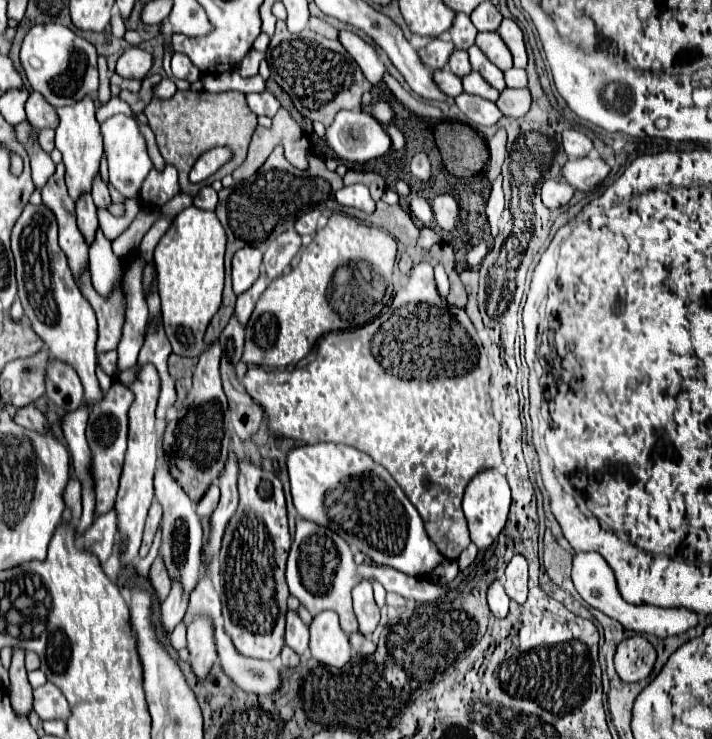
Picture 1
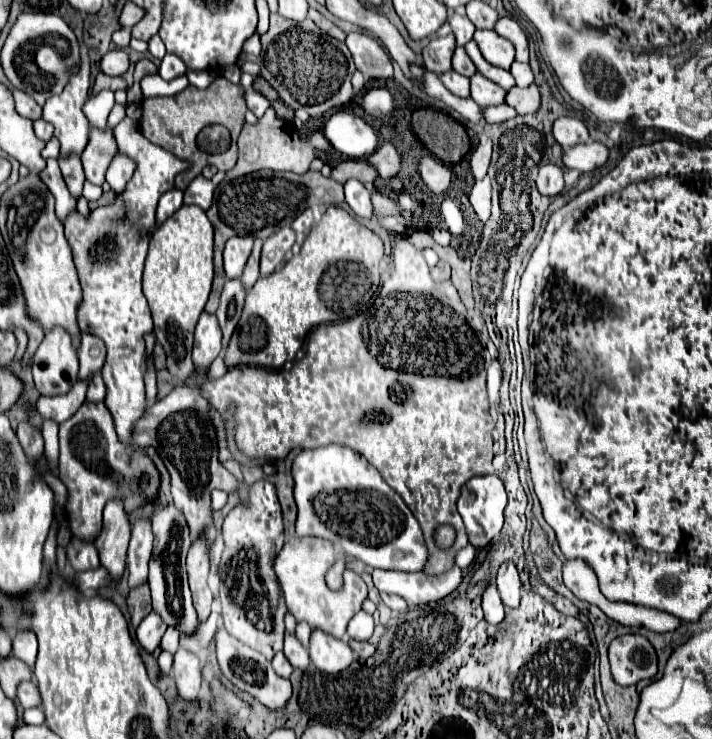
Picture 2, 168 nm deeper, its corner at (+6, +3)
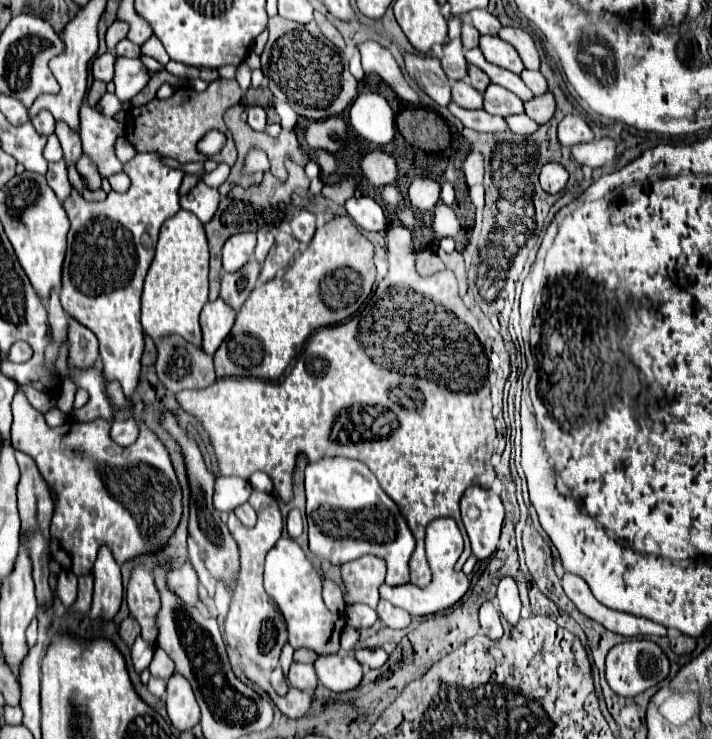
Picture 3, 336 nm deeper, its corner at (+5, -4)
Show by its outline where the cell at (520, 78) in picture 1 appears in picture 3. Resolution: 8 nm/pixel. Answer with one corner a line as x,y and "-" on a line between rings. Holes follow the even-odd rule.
523,71
521,73
521,79
527,83
527,87
535,93
535,95
545,95
549,91
547,87
547,79
543,77
541,71

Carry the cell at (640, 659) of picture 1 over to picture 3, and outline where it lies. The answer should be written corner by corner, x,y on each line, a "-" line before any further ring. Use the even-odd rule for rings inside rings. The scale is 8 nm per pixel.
631,639
615,645
607,653
605,663
605,677
613,691
617,691
621,697
635,697
647,691
649,687
659,685
669,677
669,659
663,653
663,649
651,641
651,639

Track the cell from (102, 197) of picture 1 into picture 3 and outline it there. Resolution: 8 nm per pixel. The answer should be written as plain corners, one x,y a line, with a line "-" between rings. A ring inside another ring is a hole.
81,105
79,119
79,137
83,141
83,151
95,161
101,177
121,173
123,165
113,153
113,143
119,135
123,135
123,125
115,123
111,117
99,113
89,105

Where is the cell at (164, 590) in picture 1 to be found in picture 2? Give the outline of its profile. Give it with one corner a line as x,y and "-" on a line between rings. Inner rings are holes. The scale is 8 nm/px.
148,582
130,590
128,608
130,608
130,616
132,616
132,626
136,628
140,624
140,620
152,612
152,598
150,598

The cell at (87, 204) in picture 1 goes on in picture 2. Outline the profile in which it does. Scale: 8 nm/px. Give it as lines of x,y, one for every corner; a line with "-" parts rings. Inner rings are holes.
60,156
58,160
60,160
60,170
64,176
64,182
66,182
70,194
78,200
82,196
82,184
84,184
84,172
82,172
80,158
78,156
66,156
66,160
62,160
62,156

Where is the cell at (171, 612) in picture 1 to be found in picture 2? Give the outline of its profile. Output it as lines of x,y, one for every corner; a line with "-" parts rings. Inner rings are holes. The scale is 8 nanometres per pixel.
150,612
150,614
142,620
142,624
138,626
136,638
138,638
138,642
140,642
148,652
154,652
154,650
158,648
160,640
162,640
164,632
166,632
164,620
158,616
158,612

